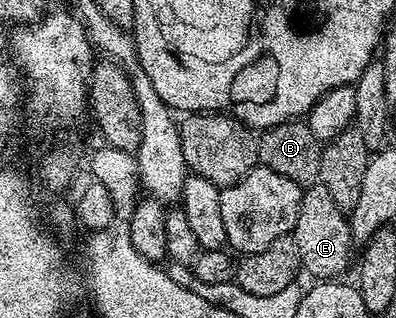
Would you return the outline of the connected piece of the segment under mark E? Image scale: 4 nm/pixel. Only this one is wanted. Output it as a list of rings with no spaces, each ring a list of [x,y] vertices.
[[[312,184],[304,191],[293,235],[297,242],[297,254],[302,271],[315,276],[311,278],[327,282],[332,278],[342,277],[339,275],[350,264],[352,267],[351,248],[353,249],[353,241],[350,219],[345,215],[344,209],[339,208],[337,202],[333,202],[333,194],[329,194],[329,190],[325,190],[323,184]]]

